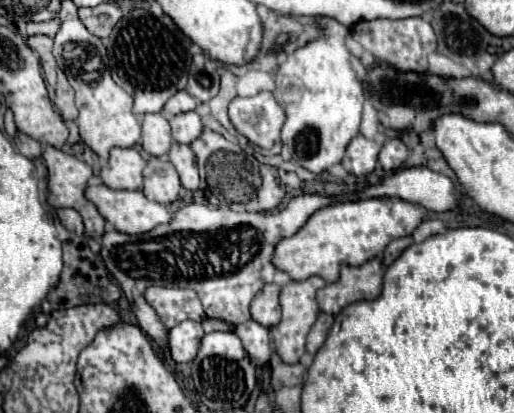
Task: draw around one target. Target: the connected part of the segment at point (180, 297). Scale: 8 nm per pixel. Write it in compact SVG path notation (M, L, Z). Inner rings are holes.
M147 287L147 303L157 311L159 319L167 329L173 329L185 319L205 321L205 311L199 297L191 289L173 289L173 287Z

